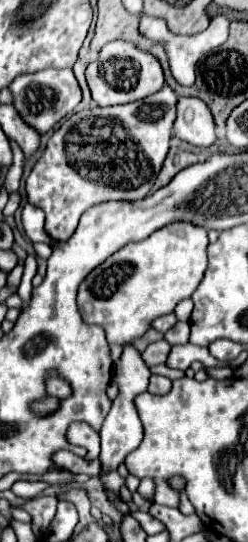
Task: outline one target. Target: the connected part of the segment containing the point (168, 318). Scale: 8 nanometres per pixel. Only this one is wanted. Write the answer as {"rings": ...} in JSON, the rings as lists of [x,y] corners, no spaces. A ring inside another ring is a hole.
{"rings":[[[171,313],[171,315],[163,315],[163,317],[155,319],[155,323],[151,323],[151,327],[157,329],[157,331],[161,331],[161,333],[165,333],[165,331],[169,331],[169,327],[175,325],[175,323],[177,323],[177,317],[175,313]]]}

